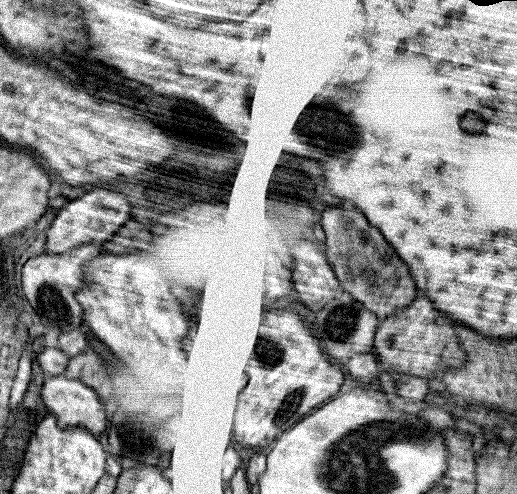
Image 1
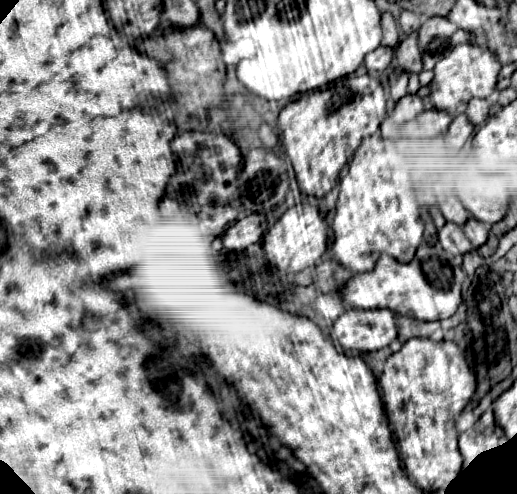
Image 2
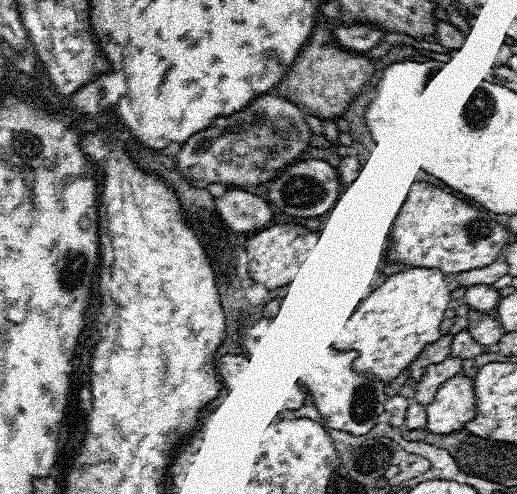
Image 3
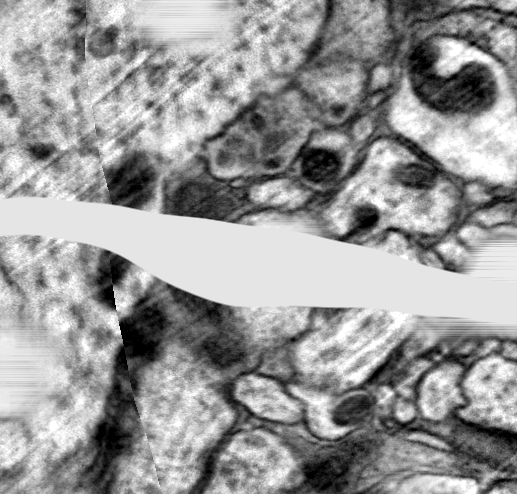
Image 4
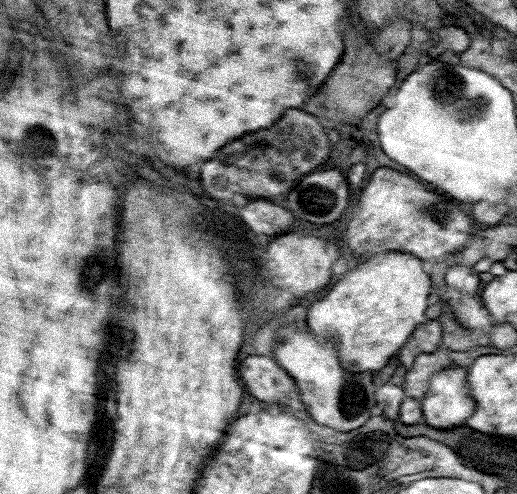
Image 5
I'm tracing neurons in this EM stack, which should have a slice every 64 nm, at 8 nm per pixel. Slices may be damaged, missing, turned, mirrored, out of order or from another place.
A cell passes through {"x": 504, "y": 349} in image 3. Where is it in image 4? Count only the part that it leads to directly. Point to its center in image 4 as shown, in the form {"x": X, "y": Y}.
{"x": 511, "y": 350}

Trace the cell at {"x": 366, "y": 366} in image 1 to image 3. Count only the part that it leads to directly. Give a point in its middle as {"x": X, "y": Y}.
{"x": 350, "y": 169}

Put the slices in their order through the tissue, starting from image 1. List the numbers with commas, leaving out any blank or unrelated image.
1, 4, 2, 5, 3

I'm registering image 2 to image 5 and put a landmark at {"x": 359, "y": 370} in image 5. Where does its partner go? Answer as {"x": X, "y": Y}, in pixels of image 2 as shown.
{"x": 413, "y": 248}

